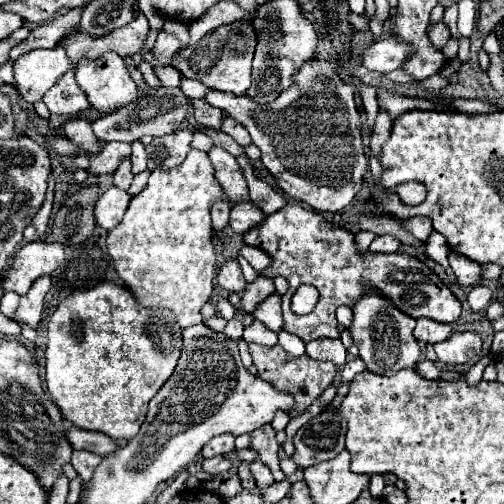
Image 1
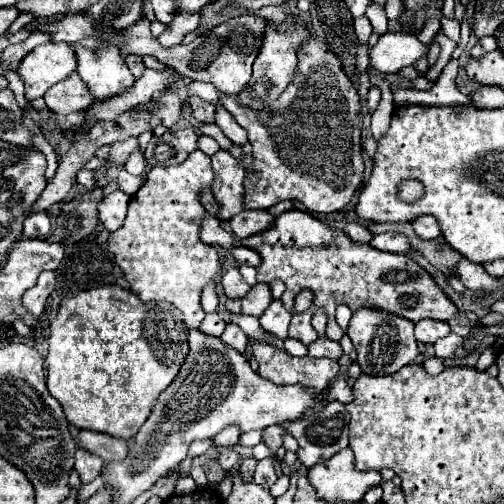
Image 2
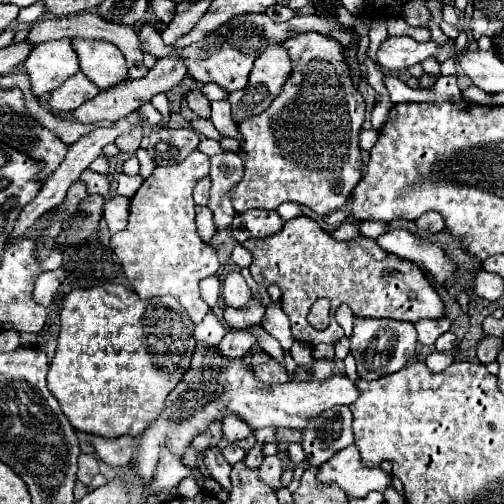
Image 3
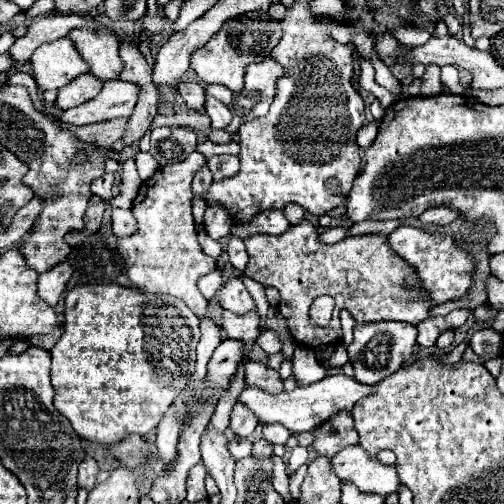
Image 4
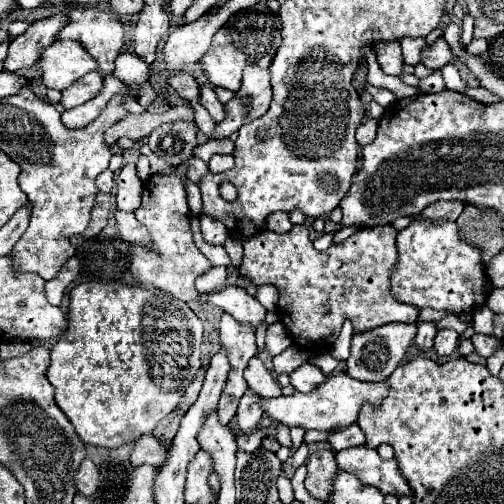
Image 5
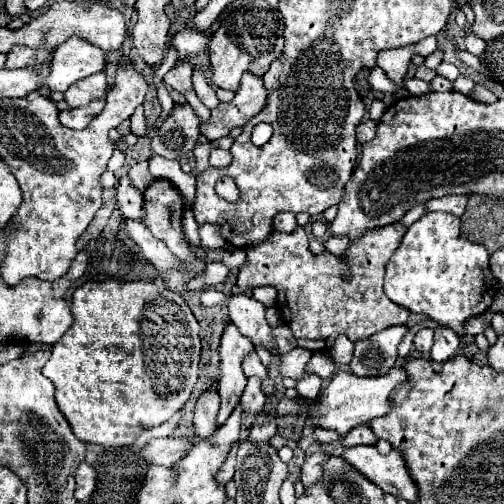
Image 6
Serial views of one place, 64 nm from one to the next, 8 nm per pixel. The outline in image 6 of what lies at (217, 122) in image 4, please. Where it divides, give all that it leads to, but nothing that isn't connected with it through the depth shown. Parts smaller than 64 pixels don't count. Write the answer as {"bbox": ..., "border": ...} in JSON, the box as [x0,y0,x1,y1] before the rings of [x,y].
{"bbox":[192,70,220,110],"border":[[[194,70],[192,82],[194,82],[194,92],[196,92],[198,98],[202,100],[202,104],[204,104],[206,108],[210,108],[210,110],[216,110],[220,102],[218,102],[218,98],[216,98],[216,92],[212,90],[212,86],[206,82],[204,74],[198,72],[198,70]]]}

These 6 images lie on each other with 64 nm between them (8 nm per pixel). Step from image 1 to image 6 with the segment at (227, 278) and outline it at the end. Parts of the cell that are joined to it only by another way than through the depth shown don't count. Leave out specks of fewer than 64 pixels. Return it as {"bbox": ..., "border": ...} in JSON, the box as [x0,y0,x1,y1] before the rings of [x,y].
{"bbox":[200,288,276,352],"border":[[[214,288],[204,290],[200,300],[204,302],[204,306],[224,304],[230,320],[236,324],[236,328],[244,336],[248,336],[256,346],[262,344],[270,352],[276,352],[274,338],[272,338],[272,328],[264,318],[266,308],[258,300],[254,300],[252,296],[242,294],[242,292],[240,294],[224,294],[224,292],[218,292]]]}

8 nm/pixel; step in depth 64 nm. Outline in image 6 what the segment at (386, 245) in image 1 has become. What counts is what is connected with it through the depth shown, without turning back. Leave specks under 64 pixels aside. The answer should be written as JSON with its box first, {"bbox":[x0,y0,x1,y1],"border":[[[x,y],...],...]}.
{"bbox":[384,212,498,336],"border":[[[428,212],[408,226],[386,266],[384,288],[390,300],[414,314],[428,314],[432,320],[462,336],[462,324],[486,312],[492,304],[492,296],[498,292],[498,282],[490,272],[488,258],[482,244],[472,244],[460,236],[460,218]]]}

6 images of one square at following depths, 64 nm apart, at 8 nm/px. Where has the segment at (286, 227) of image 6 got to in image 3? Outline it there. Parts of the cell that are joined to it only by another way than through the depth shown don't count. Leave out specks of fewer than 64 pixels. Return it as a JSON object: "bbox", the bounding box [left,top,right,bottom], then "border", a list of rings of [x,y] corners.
{"bbox":[232,210,284,244],"border":[[[248,210],[244,214],[234,216],[232,236],[242,244],[248,238],[270,236],[272,232],[278,232],[282,228],[282,224],[284,224],[284,220],[278,216],[278,212]]]}

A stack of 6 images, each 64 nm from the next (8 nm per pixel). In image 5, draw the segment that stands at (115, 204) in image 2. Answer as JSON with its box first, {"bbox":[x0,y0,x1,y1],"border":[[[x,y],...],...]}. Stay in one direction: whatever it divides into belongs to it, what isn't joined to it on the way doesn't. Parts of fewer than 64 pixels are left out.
{"bbox":[114,210,148,244],"border":[[[116,210],[116,212],[114,212],[114,218],[116,218],[118,234],[120,234],[122,240],[126,240],[126,242],[148,244],[148,232],[144,232],[144,226],[136,220],[136,216],[134,216],[132,212]]]}

